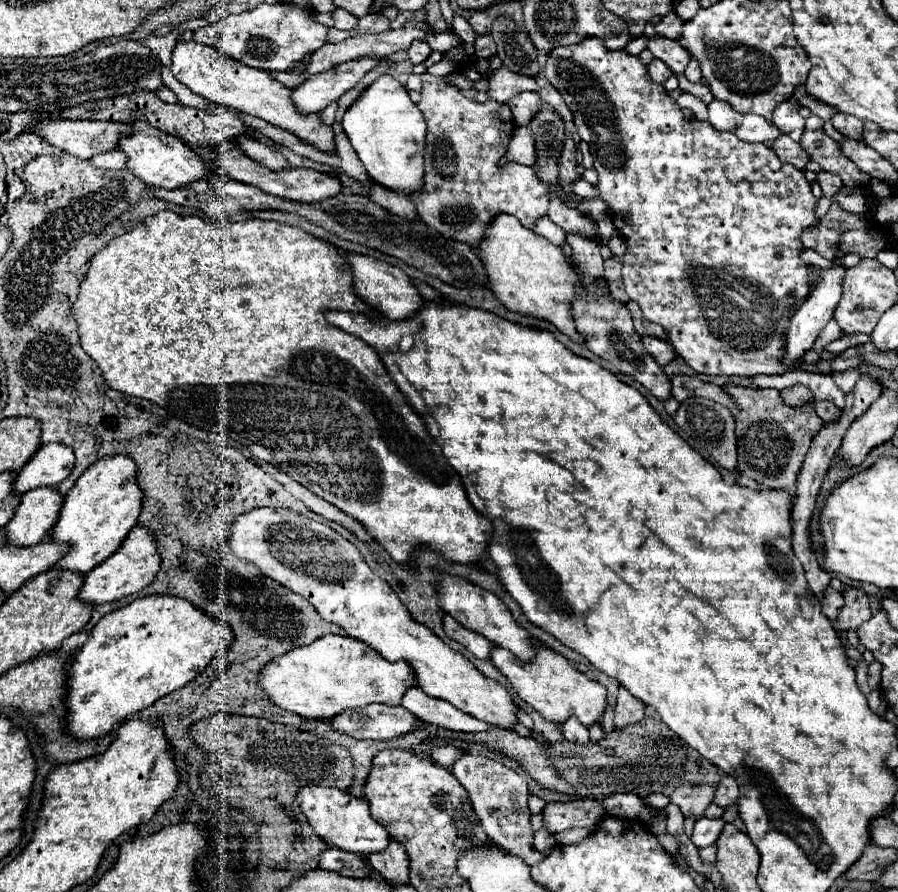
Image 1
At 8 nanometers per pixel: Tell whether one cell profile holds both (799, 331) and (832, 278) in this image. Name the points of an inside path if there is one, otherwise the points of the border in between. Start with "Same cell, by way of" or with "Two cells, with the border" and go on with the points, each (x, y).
Same cell, by way of (804, 316)

